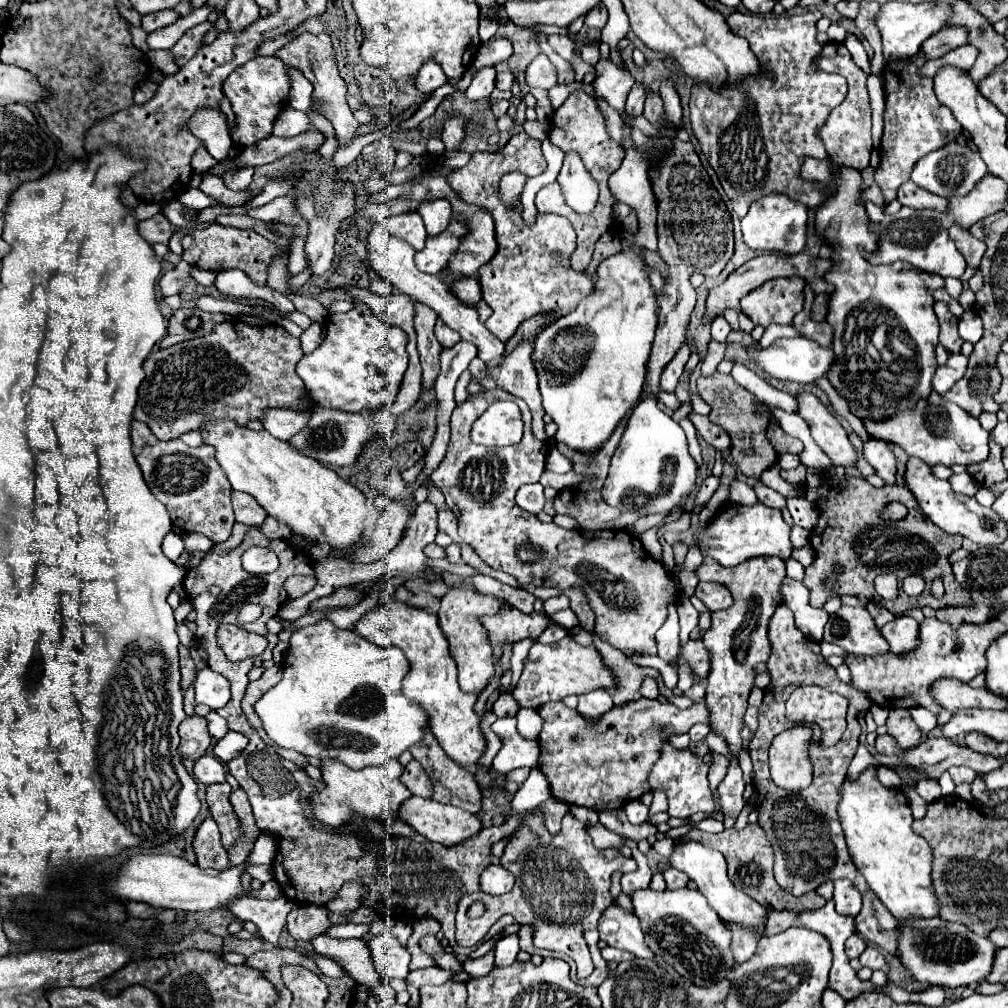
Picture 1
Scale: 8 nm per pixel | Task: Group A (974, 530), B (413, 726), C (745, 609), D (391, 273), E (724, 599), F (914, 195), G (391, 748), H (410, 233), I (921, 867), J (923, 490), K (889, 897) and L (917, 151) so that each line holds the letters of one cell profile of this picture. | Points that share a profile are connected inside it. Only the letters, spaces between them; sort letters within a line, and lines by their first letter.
A J
B G
C
D
E
F
H
I K
L

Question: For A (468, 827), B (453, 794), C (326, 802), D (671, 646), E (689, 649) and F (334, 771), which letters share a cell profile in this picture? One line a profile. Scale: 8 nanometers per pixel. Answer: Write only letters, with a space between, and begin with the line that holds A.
A
B
C F
D
E

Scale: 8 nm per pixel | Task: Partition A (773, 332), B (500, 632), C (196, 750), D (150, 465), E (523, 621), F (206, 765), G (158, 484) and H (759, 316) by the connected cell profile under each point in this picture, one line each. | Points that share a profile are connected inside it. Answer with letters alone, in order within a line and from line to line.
A
B E
C
D G
F
H

